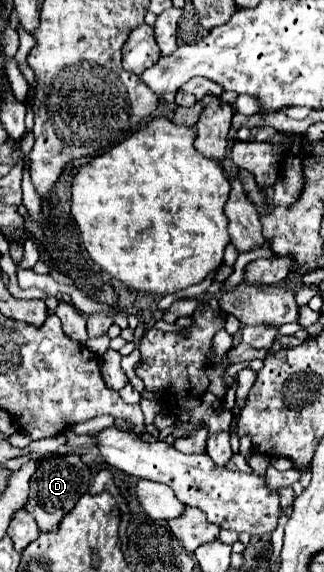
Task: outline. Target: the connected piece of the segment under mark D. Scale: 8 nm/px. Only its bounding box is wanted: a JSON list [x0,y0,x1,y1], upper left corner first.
[27,456,93,532]

